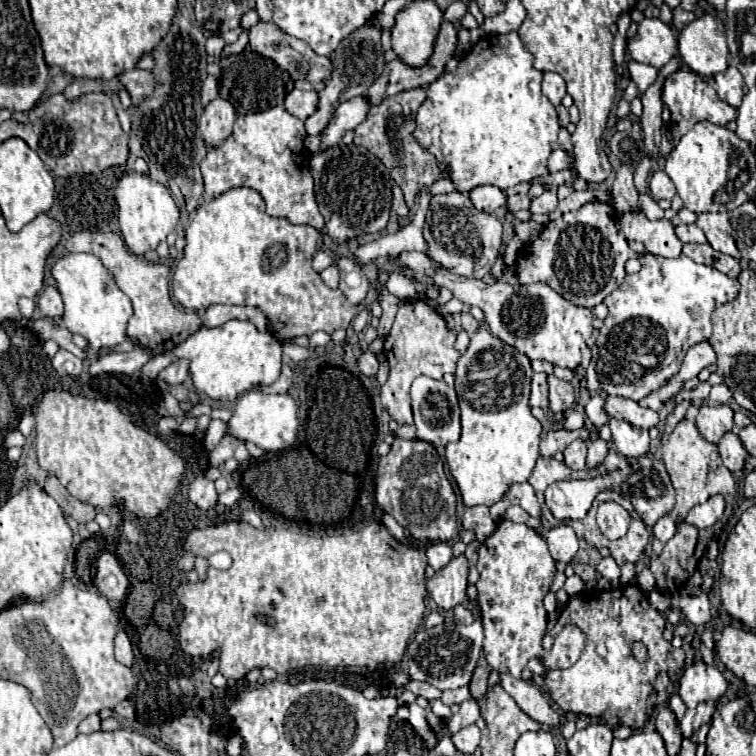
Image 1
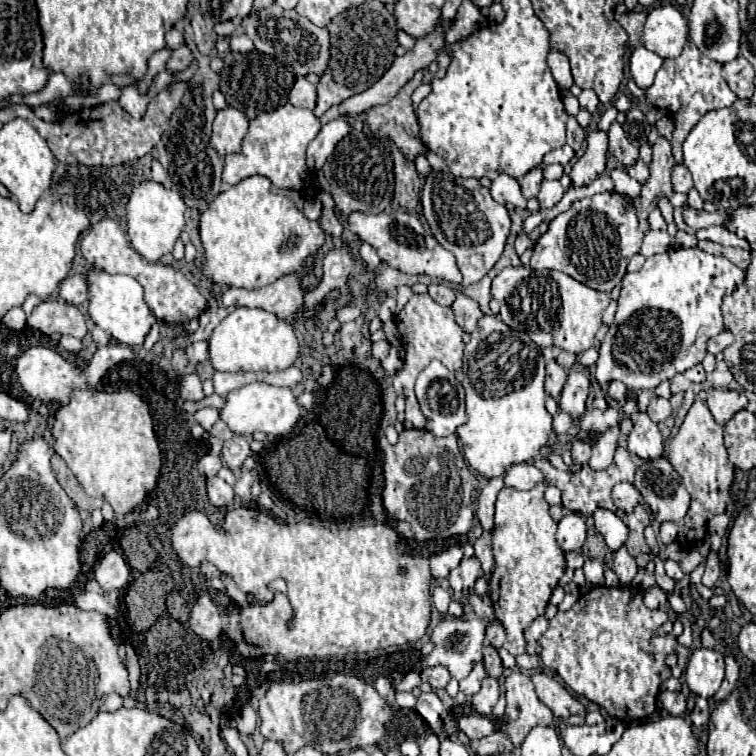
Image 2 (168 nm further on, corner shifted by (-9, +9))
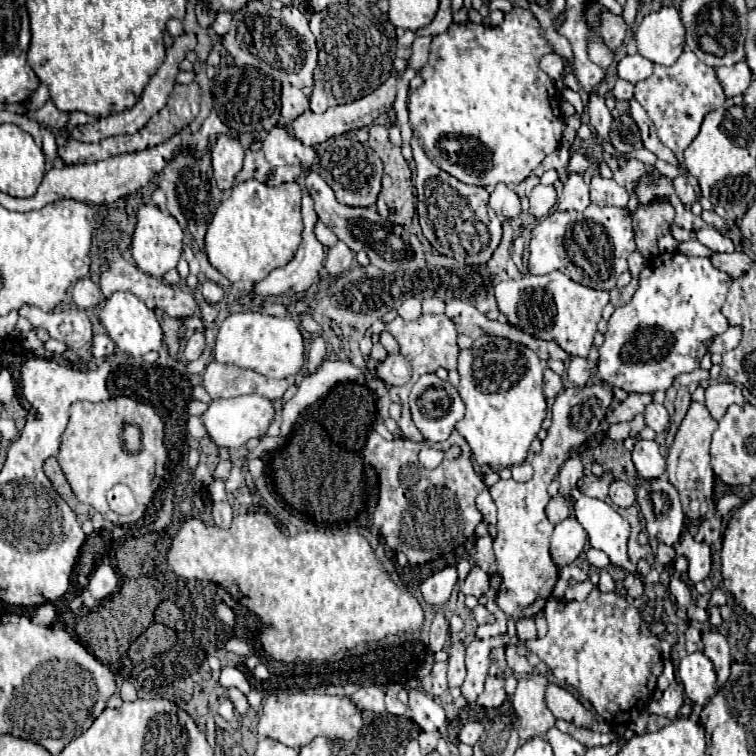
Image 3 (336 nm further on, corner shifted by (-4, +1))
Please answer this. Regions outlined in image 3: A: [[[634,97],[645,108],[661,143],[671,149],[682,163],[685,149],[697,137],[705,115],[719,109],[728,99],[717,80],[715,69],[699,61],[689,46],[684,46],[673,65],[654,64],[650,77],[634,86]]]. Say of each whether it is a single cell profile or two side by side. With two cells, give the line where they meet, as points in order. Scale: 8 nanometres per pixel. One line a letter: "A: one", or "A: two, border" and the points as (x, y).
A: one

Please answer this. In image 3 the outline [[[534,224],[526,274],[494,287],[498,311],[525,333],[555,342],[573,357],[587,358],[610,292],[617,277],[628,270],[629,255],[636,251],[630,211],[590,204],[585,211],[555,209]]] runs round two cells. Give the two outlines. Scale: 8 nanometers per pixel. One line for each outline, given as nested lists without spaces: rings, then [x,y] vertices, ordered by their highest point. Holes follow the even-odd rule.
[[[590,204],[585,211],[562,212],[553,210],[546,218],[535,221],[528,243],[530,275],[545,275],[561,271],[573,281],[611,292],[617,277],[628,270],[627,259],[636,251],[633,222],[626,208]]]
[[[552,271],[539,276],[526,272],[526,274],[522,274],[521,278],[502,281],[502,283],[497,284],[494,287],[494,293],[498,311],[506,316],[508,323],[519,327],[533,337],[557,343],[561,349],[573,357],[583,358],[587,358],[590,353],[594,335],[600,329],[597,323],[602,323],[603,308],[610,302],[610,292],[581,285],[561,271]]]

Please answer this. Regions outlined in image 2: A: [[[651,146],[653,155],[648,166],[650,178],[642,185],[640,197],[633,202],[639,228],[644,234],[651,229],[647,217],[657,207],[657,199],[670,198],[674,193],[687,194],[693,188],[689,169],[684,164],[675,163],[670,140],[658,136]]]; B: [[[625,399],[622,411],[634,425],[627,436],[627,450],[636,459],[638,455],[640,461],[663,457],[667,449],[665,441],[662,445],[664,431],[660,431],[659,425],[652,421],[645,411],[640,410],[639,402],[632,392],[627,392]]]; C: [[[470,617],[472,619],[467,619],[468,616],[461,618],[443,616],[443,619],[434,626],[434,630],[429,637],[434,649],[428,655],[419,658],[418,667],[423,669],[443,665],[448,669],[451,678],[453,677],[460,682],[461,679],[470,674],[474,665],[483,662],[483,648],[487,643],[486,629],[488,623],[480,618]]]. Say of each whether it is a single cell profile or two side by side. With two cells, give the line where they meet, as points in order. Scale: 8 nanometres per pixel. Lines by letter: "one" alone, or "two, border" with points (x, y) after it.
A: two, border (677, 164), (670, 173), (673, 193)
B: one
C: one

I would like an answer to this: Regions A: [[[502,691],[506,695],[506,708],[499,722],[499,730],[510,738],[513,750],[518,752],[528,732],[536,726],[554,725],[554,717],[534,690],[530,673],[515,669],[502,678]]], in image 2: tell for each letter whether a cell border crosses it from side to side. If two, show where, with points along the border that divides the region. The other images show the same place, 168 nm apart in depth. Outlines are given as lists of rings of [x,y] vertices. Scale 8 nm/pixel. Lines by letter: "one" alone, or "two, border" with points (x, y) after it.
A: one

